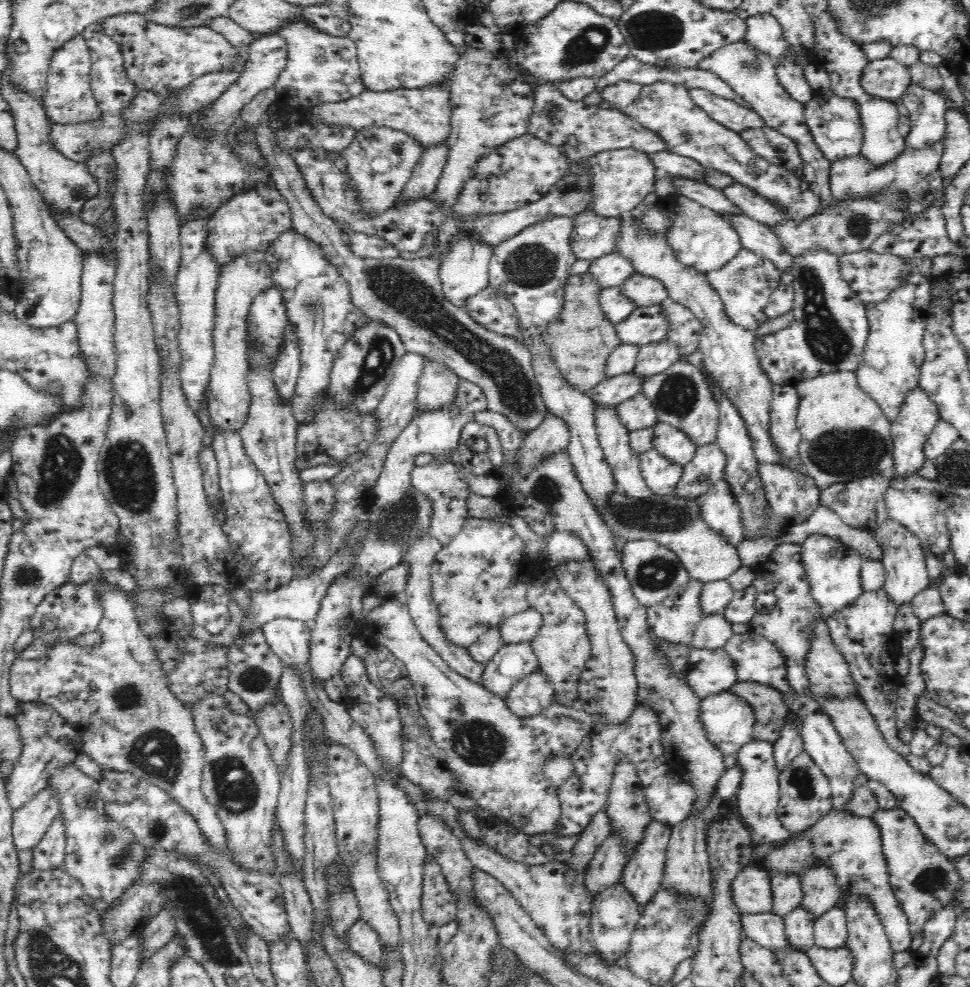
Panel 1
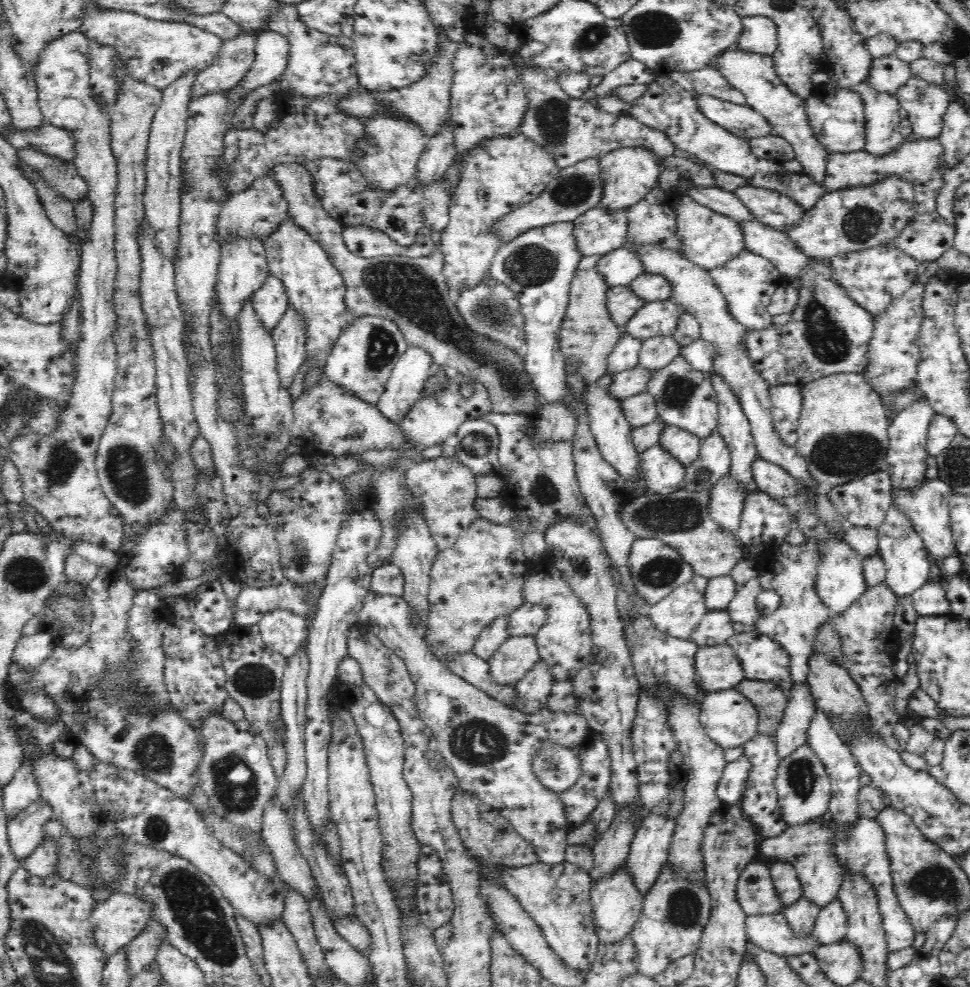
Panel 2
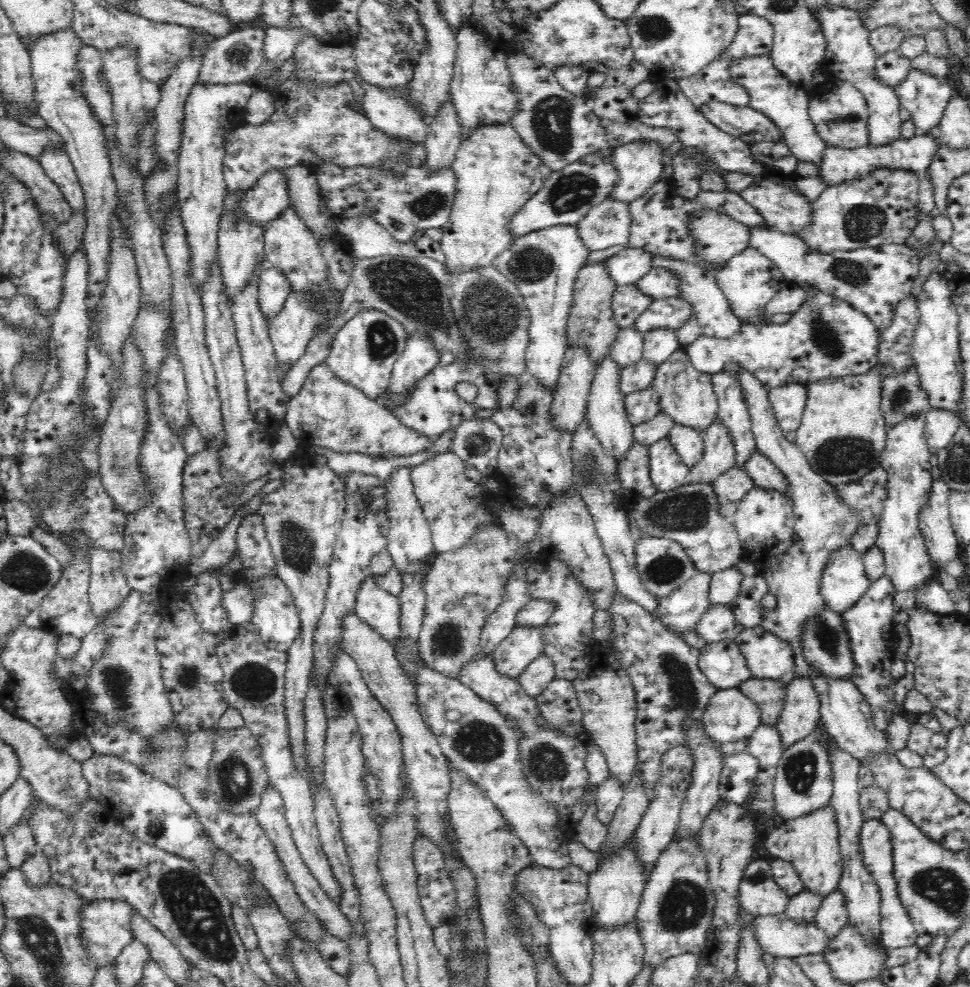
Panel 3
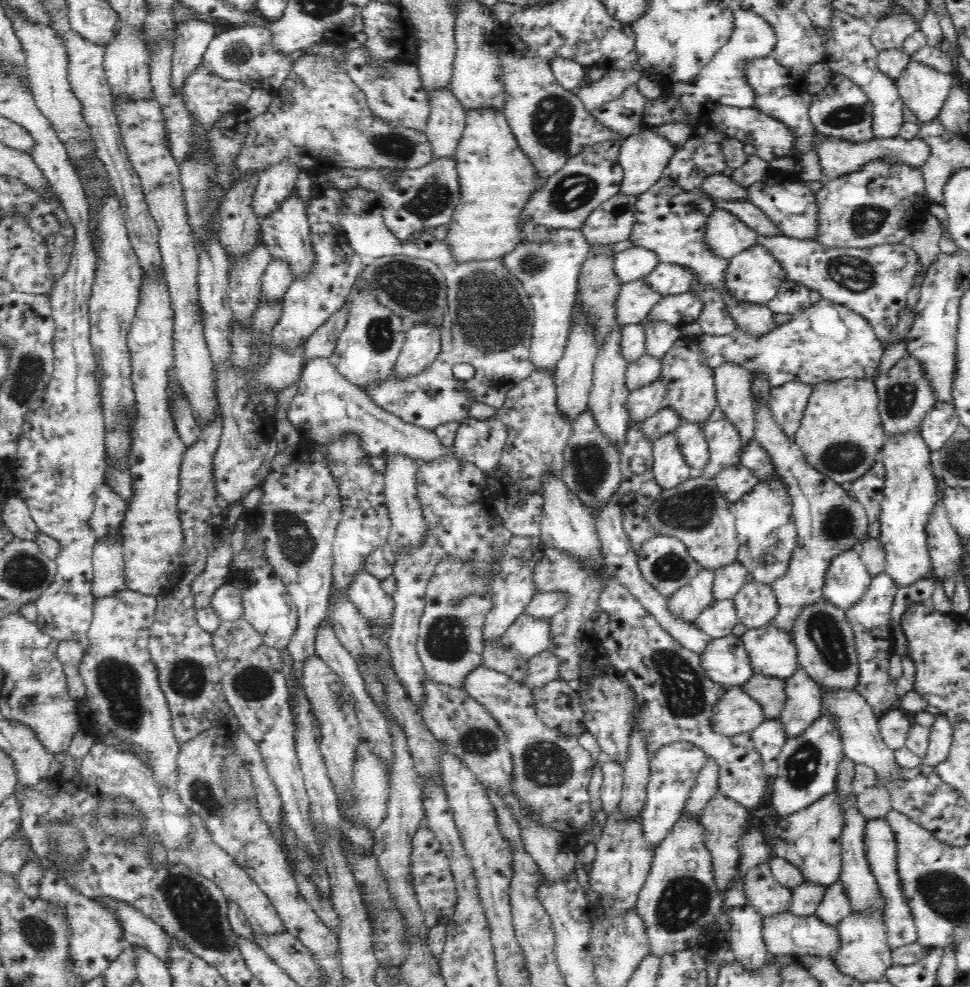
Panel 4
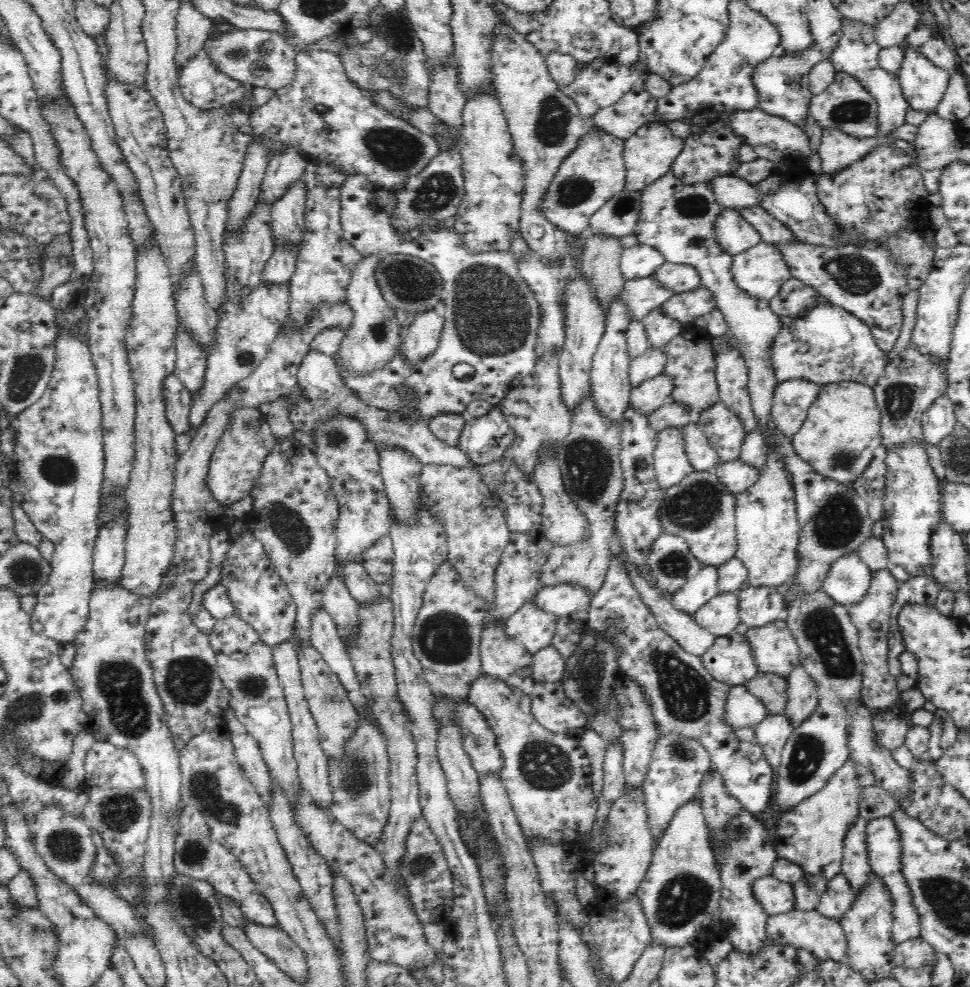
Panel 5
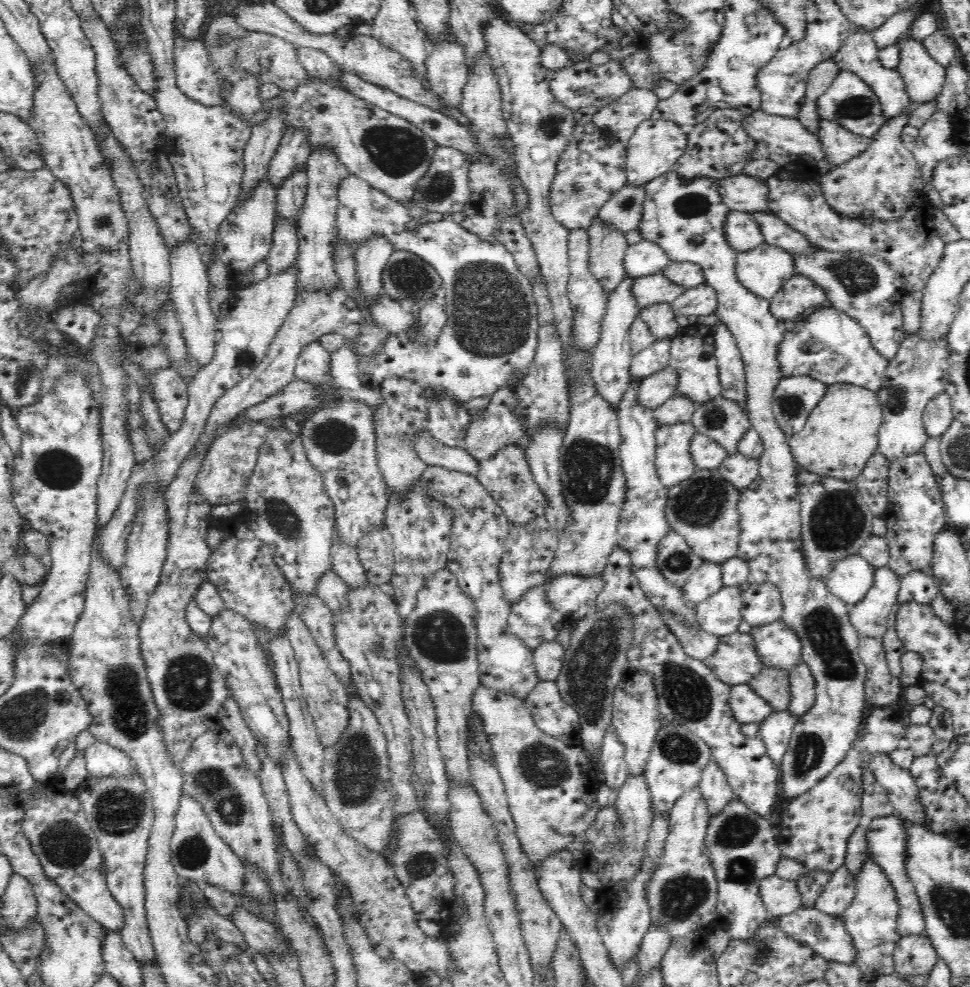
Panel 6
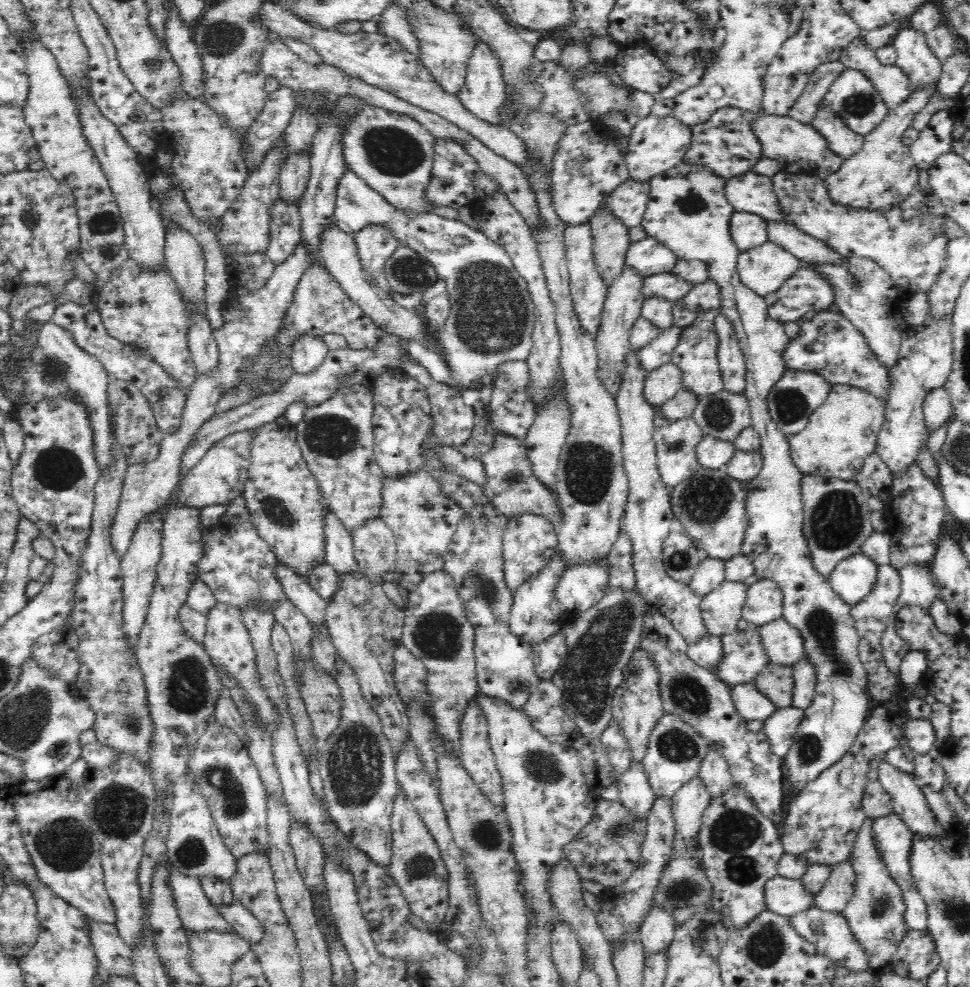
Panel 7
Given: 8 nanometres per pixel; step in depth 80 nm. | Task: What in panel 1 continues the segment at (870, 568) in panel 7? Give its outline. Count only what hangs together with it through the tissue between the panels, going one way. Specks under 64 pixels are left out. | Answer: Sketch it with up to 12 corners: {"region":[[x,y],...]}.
{"region":[[815,533],[800,547],[826,620],[863,593],[864,557]]}

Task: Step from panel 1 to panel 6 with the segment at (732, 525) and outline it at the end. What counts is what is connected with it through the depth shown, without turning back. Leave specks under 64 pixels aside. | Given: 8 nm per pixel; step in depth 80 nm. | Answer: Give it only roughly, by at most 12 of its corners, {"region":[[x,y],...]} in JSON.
{"region":[[742,452],[728,456],[718,470],[743,490],[756,480],[760,459]]}

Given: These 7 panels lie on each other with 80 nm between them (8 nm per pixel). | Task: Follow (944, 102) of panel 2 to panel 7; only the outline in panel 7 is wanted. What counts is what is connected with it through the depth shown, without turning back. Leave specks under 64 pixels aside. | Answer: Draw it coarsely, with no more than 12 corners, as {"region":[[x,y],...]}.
{"region":[[908,20],[893,36],[913,90],[940,78],[940,60]]}

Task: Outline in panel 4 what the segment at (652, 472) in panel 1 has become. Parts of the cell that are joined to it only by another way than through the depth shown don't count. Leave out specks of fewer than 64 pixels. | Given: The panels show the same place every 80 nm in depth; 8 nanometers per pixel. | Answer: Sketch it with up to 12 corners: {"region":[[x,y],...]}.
{"region":[[674,431],[654,441],[654,477],[663,490],[693,474]]}

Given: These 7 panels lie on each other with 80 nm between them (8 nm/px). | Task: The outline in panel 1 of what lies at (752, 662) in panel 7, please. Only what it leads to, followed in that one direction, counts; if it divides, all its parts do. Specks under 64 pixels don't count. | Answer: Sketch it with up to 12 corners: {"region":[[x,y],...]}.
{"region":[[692,648],[688,684],[701,698],[738,683],[722,648]]}

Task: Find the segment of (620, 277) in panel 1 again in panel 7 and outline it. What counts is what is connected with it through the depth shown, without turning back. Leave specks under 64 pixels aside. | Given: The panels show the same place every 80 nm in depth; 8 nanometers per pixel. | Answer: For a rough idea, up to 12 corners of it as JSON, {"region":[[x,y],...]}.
{"region":[[647,236],[631,242],[625,264],[644,277],[673,272],[678,257]]}

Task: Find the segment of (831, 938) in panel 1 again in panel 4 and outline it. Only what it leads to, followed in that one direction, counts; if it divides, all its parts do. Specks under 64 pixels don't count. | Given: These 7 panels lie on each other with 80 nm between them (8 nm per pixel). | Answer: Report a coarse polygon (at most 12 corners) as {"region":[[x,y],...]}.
{"region":[[839,878],[827,888],[815,915],[836,927],[851,911]]}

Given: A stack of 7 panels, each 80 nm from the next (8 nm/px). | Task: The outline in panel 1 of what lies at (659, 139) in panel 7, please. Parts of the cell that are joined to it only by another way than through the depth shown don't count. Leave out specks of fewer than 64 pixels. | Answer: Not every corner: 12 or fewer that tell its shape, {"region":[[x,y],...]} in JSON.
{"region":[[639,148],[596,153],[600,216],[628,215],[655,192],[656,167]]}

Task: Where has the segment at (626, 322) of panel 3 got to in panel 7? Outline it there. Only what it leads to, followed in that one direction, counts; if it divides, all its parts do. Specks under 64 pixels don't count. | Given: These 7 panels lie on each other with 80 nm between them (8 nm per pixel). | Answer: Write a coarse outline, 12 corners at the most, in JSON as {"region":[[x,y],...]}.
{"region":[[673,272],[644,277],[643,297],[674,303],[694,284]]}

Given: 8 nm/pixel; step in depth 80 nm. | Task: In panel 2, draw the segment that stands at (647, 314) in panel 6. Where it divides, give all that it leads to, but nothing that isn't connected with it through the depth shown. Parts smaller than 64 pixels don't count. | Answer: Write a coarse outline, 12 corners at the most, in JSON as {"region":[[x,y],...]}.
{"region":[[673,335],[643,340],[639,365],[655,372],[670,364],[681,346]]}

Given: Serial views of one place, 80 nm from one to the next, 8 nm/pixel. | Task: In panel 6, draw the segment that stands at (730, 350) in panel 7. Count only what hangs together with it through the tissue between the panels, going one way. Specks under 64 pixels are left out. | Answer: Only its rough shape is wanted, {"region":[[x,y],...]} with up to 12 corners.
{"region":[[721,318],[713,330],[722,395],[747,407],[745,364]]}

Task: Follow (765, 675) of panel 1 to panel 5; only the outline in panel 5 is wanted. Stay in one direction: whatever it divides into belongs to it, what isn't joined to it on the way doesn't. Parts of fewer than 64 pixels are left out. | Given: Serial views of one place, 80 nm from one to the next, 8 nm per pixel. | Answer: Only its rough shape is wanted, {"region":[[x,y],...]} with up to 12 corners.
{"region":[[784,620],[749,628],[759,672],[787,678],[801,664]]}

